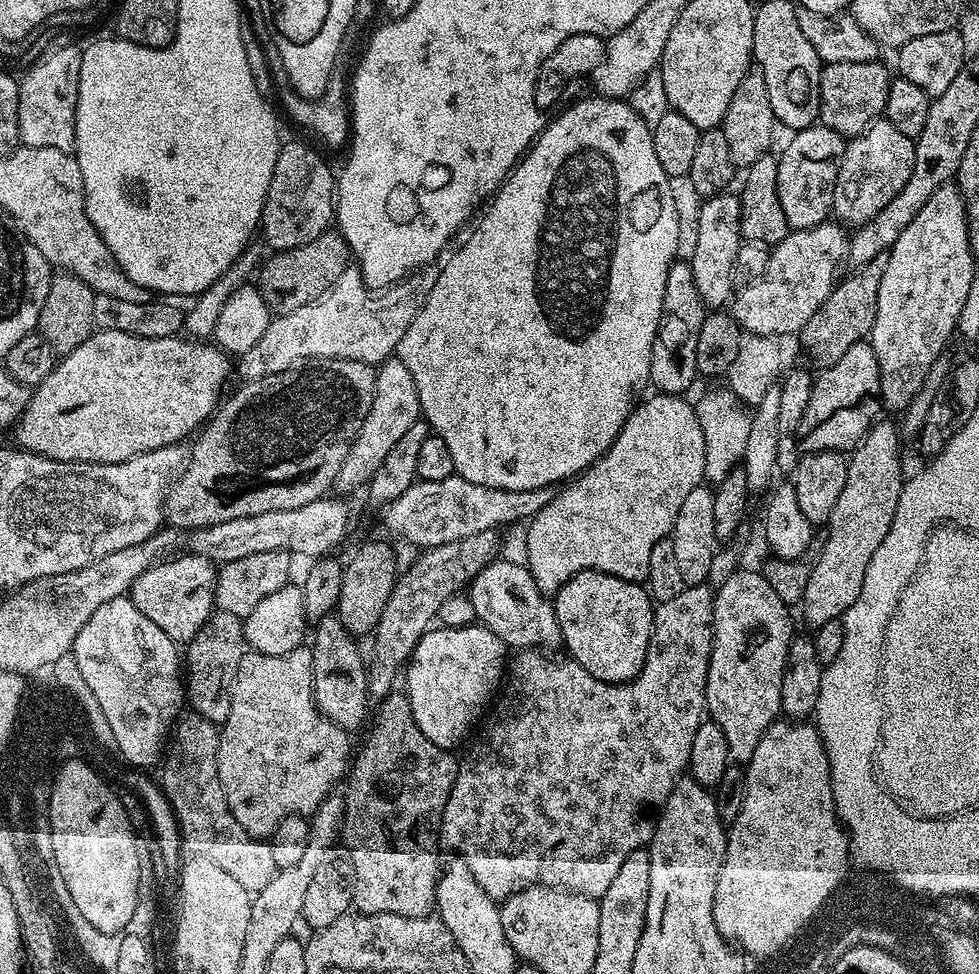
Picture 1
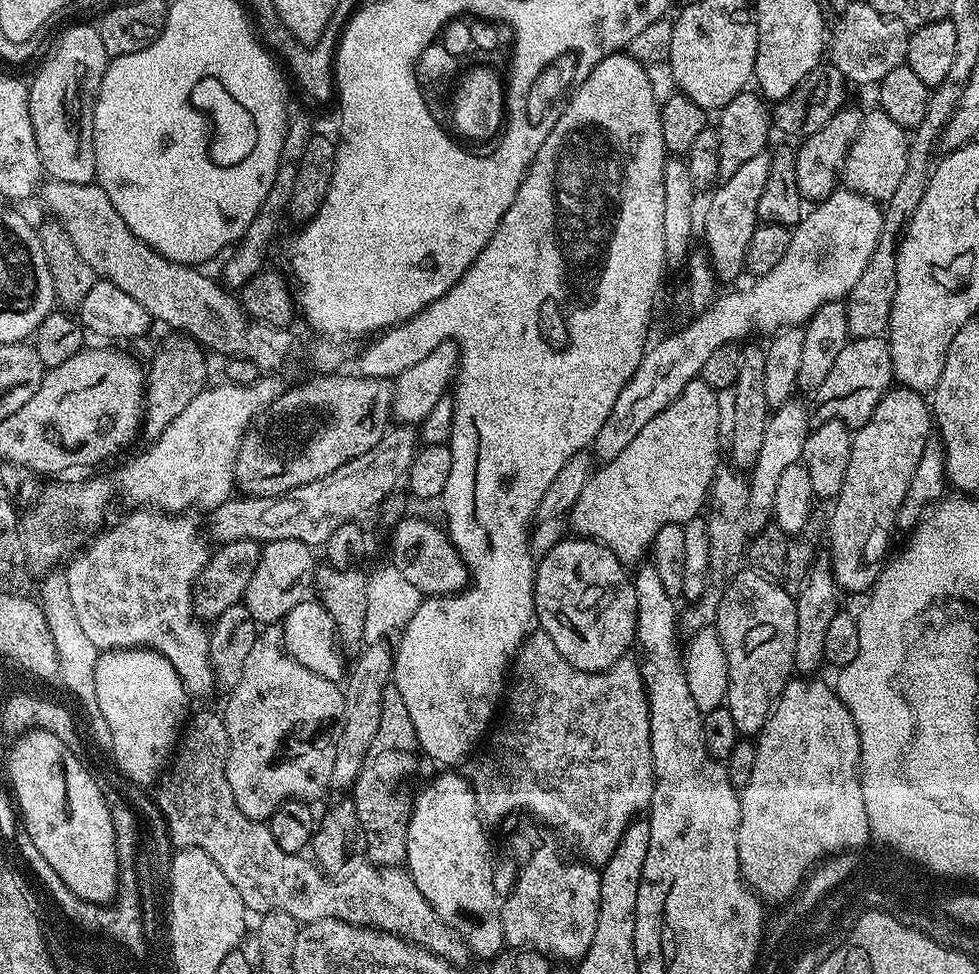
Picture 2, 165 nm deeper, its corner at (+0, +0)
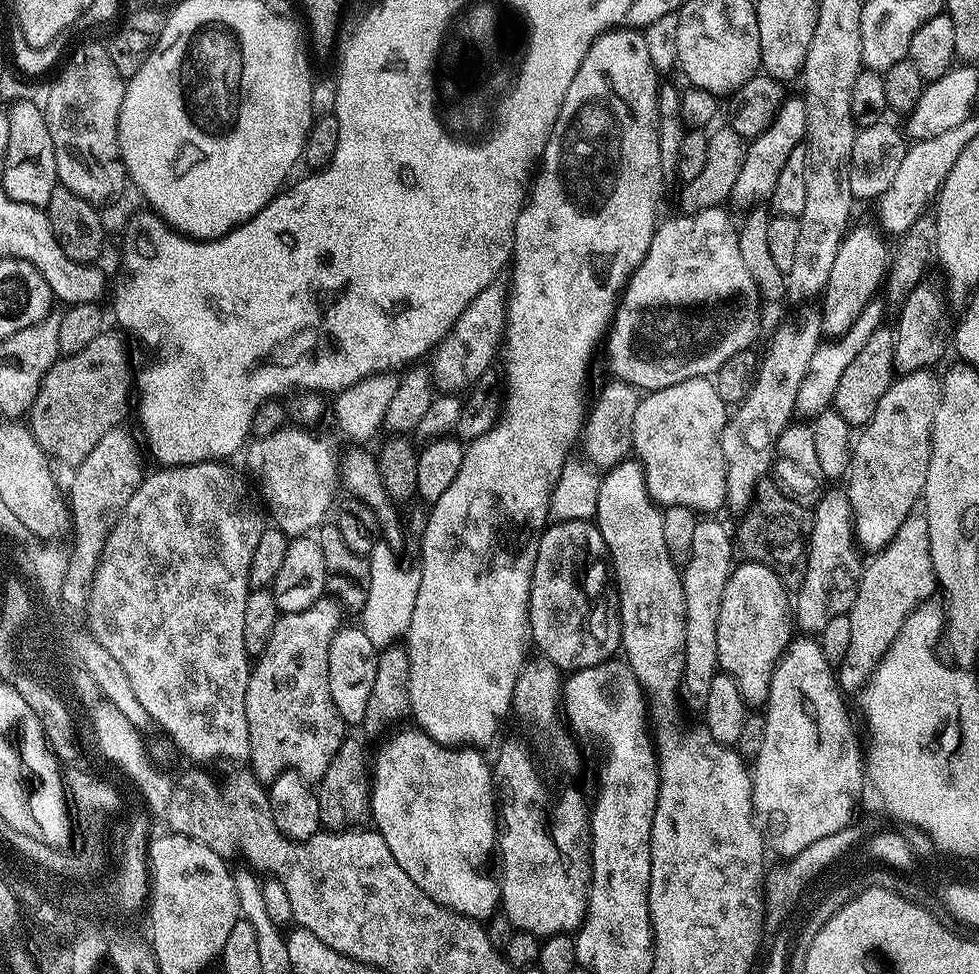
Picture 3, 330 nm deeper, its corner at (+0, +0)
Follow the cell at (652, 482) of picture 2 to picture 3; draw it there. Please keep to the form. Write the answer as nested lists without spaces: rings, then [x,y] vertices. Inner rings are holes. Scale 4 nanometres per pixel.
[[[695,376],[686,382],[666,386],[657,392],[647,393],[634,410],[632,452],[644,469],[646,486],[652,499],[661,506],[677,504],[691,508],[697,514],[716,514],[725,507],[726,458],[722,458],[722,430],[728,421],[729,409],[718,398],[718,390],[711,379]]]

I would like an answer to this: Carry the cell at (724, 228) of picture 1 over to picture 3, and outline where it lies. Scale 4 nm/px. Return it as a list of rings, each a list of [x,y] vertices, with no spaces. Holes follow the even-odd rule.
[[[789,95],[778,110],[776,121],[747,145],[742,170],[738,170],[738,179],[734,181],[730,197],[731,207],[751,210],[763,205],[771,197],[774,182],[778,182],[778,174],[782,174],[782,166],[786,166],[786,158],[790,158],[790,150],[794,150],[796,144],[804,143],[805,134],[806,102],[803,95]]]

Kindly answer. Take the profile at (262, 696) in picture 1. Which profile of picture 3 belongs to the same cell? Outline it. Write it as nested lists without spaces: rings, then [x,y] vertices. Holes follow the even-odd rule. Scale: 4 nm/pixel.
[[[315,600],[306,610],[277,615],[274,634],[266,642],[266,650],[251,665],[246,686],[246,722],[250,734],[247,763],[257,780],[271,782],[284,772],[298,772],[309,782],[318,782],[330,766],[330,758],[338,754],[338,746],[346,739],[346,725],[330,698],[328,677],[329,644],[342,627],[342,609],[335,600]]]

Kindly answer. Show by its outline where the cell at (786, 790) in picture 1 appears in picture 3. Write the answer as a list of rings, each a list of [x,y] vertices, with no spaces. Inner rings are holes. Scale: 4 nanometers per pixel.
[[[804,634],[793,639],[787,650],[784,651],[783,656],[780,657],[780,661],[776,663],[776,669],[770,682],[768,703],[762,712],[766,722],[766,739],[762,741],[762,750],[756,755],[750,775],[752,778],[752,811],[759,827],[762,829],[767,847],[769,849],[776,848],[780,858],[796,856],[801,848],[810,846],[818,838],[826,838],[831,832],[840,831],[851,825],[854,820],[851,816],[856,812],[856,803],[860,800],[860,791],[863,790],[864,784],[866,788],[866,760],[862,755],[861,745],[860,748],[856,745],[856,732],[852,729],[852,720],[848,717],[848,708],[844,705],[843,698],[840,697],[839,686],[841,687],[838,683],[837,673],[834,671],[833,665],[829,664],[826,654],[822,654],[819,639],[813,638],[811,635]]]

